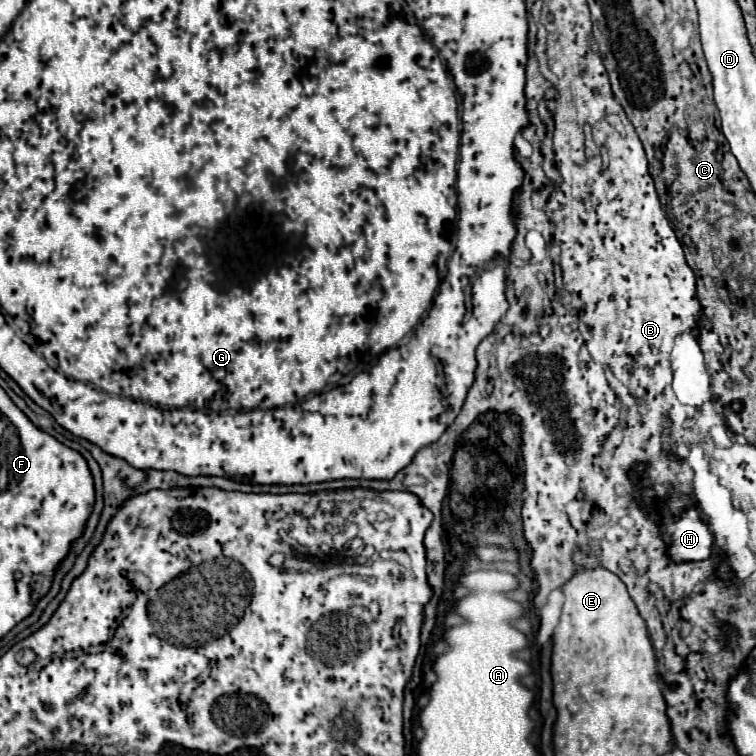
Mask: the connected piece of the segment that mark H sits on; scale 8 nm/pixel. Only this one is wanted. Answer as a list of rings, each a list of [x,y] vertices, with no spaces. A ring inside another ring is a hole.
[[[691,507],[681,517],[663,517],[663,533],[669,537],[669,557],[681,561],[701,561],[711,557],[713,533],[699,519],[699,509]]]

